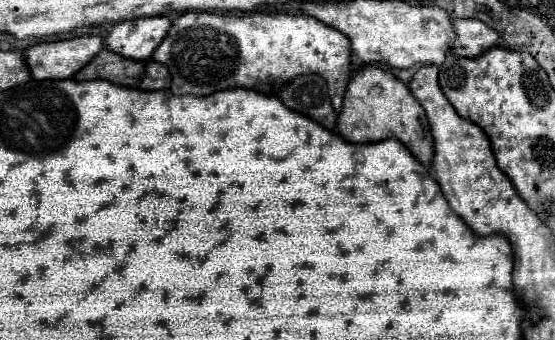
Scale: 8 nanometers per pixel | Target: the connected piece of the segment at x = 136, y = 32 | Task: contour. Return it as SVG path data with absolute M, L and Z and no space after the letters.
M143 17L133 21L115 23L111 33L105 37L105 45L111 51L127 59L147 61L151 59L157 45L165 39L167 31L171 29L169 17Z

